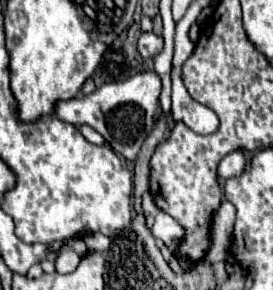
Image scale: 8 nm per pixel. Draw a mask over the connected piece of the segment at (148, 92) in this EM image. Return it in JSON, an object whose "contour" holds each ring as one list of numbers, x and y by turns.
{"contour":[[139,71,137,75,125,81,105,83,87,97,75,97,71,101,57,103,55,115,61,117,61,121,67,121,75,127,83,123,91,125,105,137,105,141,113,147,115,153,123,155,125,159,135,161,143,141,147,139,147,135,151,133,155,125,161,89,163,85,161,85,161,77,157,75,157,71]]}

